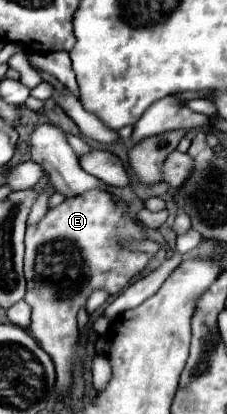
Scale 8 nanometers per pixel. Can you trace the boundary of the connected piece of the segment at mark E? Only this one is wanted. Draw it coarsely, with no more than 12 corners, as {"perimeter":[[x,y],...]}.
{"perimeter":[[67,197],[25,233],[29,331],[71,389],[77,311],[151,255],[127,205]]}

